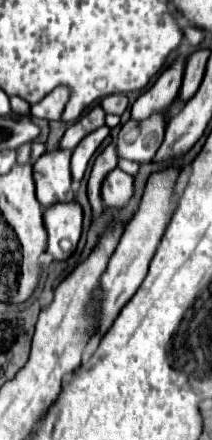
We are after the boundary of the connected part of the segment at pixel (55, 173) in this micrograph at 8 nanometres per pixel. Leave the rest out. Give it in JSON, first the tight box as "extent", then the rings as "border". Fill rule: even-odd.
{"extent":[33,150,71,208],"border":[[[51,150],[45,152],[33,164],[33,178],[37,188],[37,200],[43,208],[49,208],[57,202],[71,202],[71,170],[69,170],[71,150]]]}

